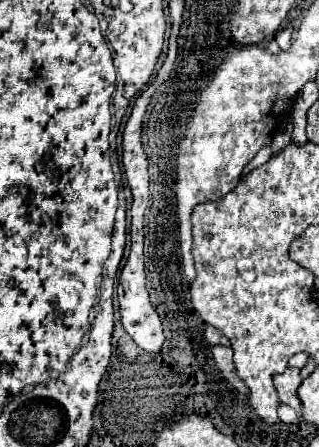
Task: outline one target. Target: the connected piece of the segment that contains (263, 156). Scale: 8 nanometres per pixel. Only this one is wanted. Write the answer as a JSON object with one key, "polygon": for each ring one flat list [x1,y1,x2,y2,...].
{"polygon":[[268,144,268,146,262,147,258,154,246,165,242,174,242,178,244,178,250,171,260,167,261,165,269,161,270,157,271,144]]}

